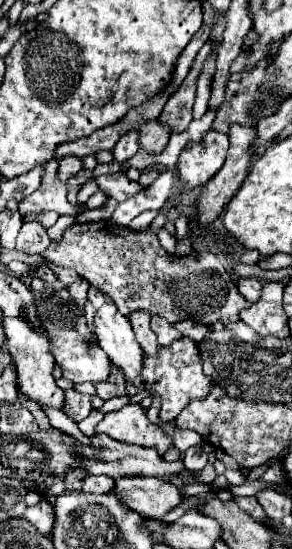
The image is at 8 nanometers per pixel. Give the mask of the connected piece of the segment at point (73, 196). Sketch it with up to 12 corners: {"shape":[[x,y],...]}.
{"shape":[[82,169],[67,185],[69,202],[77,205],[77,194],[92,171]]}

